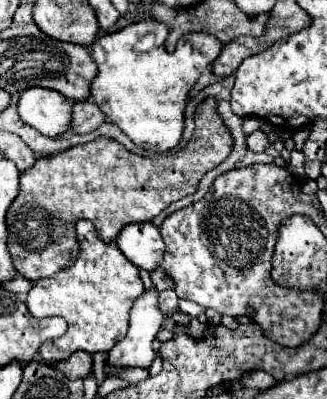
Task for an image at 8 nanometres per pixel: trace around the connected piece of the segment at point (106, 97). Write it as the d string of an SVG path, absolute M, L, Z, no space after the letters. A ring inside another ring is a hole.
M142 20L100 36L92 44L92 58L98 64L98 76L94 78L90 98L136 146L158 154L180 144L188 92L200 78L202 70L218 58L224 46L210 34L194 32L182 36L178 40L176 52L168 54L164 50L166 38L166 24L156 20Z

